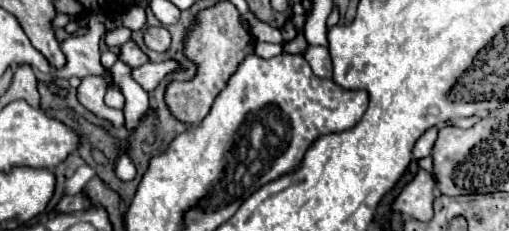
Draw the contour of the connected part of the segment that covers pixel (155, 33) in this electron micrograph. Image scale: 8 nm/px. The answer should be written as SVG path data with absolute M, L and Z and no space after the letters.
M149 27L149 29L145 29L143 39L145 39L145 45L149 49L159 51L159 53L163 53L165 47L169 47L169 41L171 41L169 31L165 27Z

